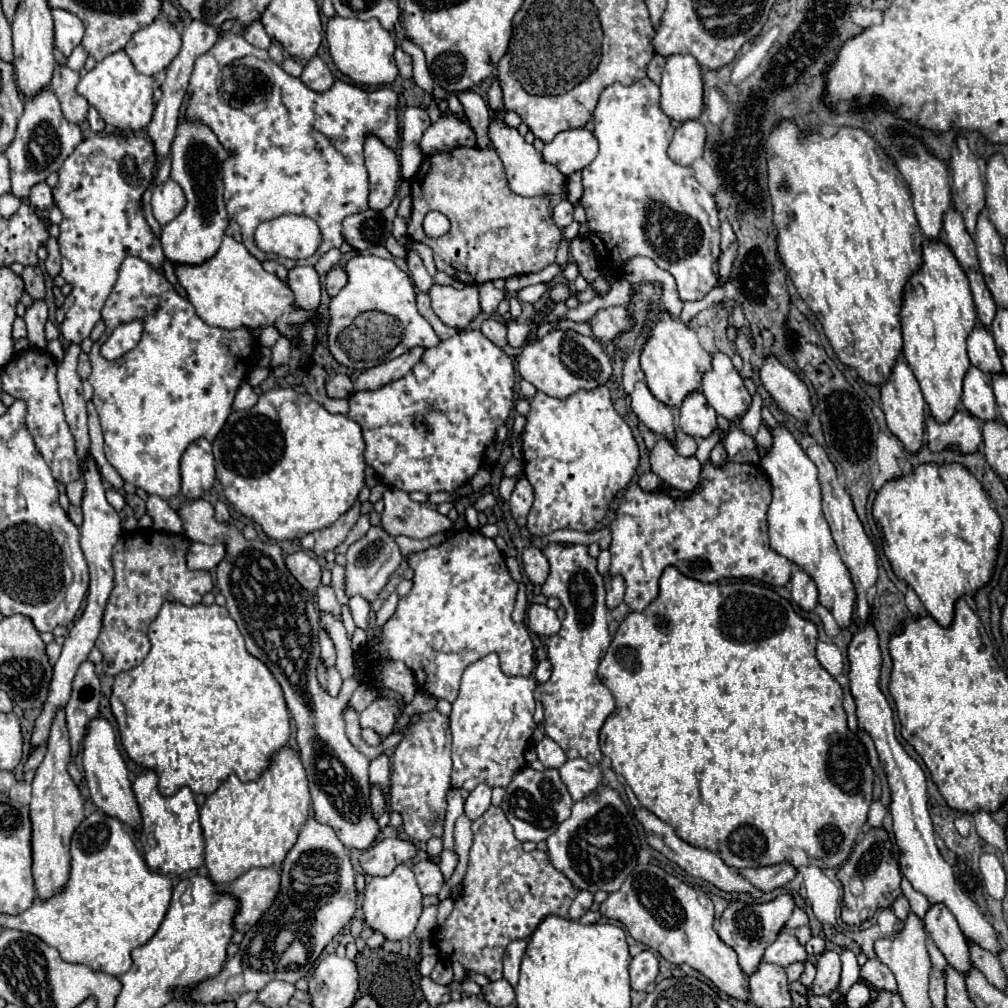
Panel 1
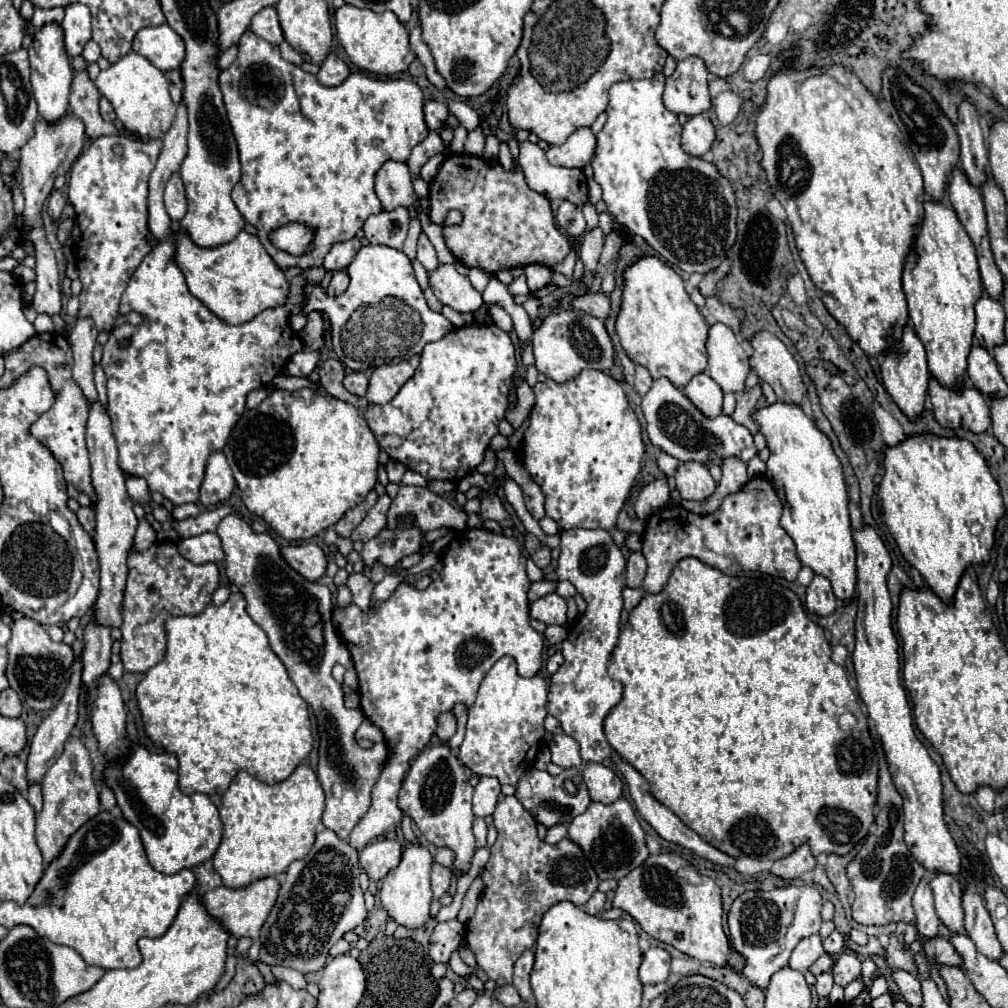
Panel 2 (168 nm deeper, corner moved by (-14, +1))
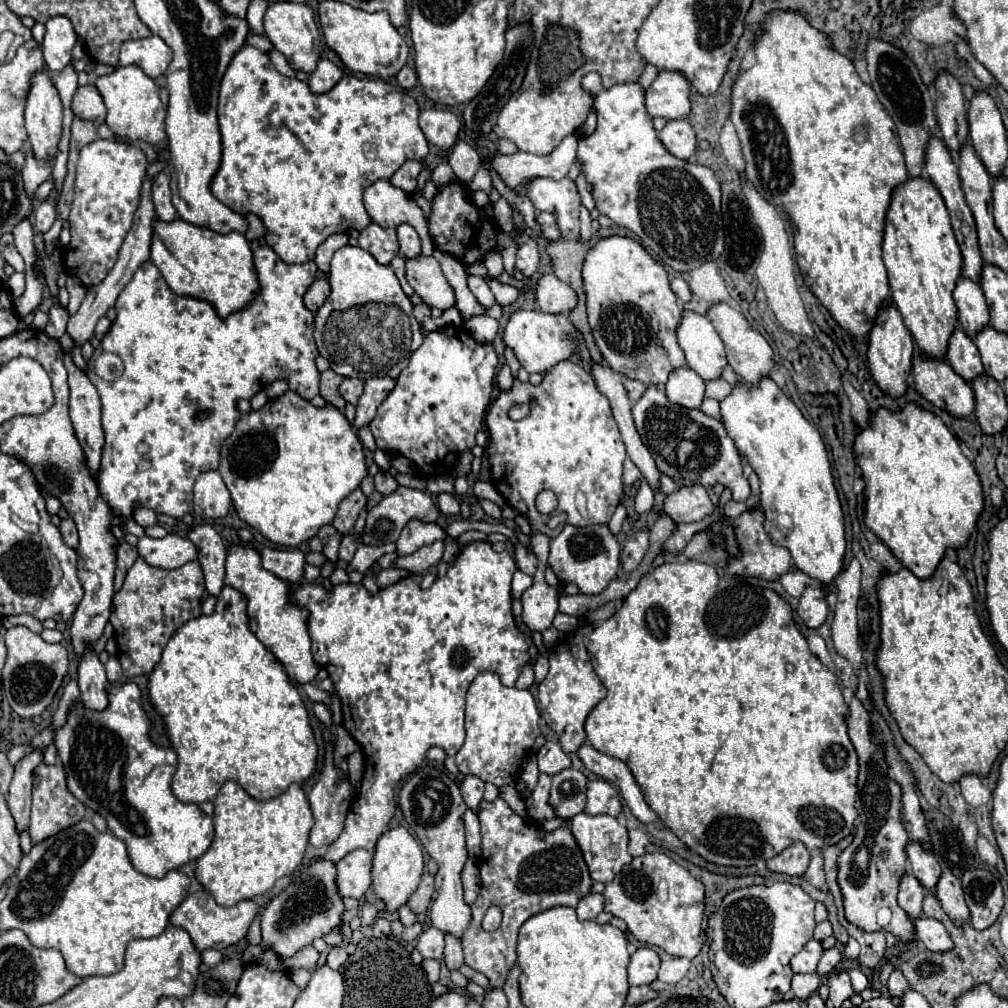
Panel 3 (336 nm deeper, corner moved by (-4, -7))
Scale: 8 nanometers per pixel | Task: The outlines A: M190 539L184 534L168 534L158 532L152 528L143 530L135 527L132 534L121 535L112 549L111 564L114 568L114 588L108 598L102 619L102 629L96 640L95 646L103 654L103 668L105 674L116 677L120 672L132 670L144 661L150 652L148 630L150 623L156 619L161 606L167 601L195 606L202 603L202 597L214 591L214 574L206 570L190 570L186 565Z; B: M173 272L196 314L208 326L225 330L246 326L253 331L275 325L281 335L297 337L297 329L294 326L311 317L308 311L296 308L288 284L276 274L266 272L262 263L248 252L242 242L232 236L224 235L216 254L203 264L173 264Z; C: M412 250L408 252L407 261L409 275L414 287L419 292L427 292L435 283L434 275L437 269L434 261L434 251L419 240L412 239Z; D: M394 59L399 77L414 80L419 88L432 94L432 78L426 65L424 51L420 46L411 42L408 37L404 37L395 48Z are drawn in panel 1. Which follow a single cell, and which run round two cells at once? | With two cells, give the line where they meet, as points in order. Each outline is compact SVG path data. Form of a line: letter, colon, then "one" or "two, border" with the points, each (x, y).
A: one
B: one
C: two, border (415, 249), (421, 258), (423, 266), (432, 276)
D: two, border (398, 45), (411, 58), (412, 78)

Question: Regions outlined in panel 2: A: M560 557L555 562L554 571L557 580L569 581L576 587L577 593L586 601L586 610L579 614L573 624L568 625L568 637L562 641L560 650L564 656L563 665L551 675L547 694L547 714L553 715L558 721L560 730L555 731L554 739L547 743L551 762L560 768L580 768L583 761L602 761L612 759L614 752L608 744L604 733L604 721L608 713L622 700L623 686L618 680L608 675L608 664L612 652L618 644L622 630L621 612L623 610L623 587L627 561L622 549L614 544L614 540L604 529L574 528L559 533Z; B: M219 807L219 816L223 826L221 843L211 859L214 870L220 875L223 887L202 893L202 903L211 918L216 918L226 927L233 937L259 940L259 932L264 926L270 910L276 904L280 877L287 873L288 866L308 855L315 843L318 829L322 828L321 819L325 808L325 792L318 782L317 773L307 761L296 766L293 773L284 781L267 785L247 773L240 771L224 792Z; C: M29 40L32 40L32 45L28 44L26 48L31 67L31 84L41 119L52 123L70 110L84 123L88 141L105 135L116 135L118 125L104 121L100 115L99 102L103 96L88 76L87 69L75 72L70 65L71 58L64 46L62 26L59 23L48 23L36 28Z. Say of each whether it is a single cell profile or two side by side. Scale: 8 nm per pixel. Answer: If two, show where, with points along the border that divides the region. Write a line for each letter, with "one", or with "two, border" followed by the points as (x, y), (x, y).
A: two, border (559, 730), (569, 734), (577, 742), (582, 761)
B: two, border (278, 877), (263, 876), (237, 888), (223, 886)
C: two, border (74, 71), (69, 88), (69, 109)

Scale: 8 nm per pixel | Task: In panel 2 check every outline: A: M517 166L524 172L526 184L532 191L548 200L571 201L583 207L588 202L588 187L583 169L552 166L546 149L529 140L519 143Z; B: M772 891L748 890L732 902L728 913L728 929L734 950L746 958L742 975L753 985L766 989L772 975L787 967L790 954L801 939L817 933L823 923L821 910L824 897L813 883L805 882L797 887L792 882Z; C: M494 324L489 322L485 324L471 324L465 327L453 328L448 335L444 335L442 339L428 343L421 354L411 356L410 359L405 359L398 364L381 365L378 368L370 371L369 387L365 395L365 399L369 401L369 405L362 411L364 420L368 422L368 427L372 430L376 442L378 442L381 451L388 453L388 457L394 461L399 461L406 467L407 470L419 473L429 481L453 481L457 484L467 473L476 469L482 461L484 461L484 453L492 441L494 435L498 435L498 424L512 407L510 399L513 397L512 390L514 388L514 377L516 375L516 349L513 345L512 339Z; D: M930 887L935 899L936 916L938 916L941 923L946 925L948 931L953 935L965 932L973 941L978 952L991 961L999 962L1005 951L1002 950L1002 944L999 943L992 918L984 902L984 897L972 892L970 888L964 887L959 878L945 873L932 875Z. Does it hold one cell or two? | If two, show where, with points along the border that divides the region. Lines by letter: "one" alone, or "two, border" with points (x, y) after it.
A: one
B: one
C: two, border (421, 354), (419, 363), (412, 376), (388, 402), (384, 404), (369, 403)
D: two, border (964, 887), (961, 896), (961, 906), (962, 923), (965, 931)

